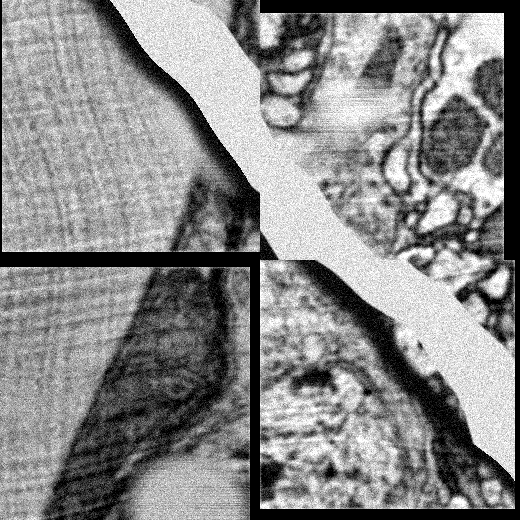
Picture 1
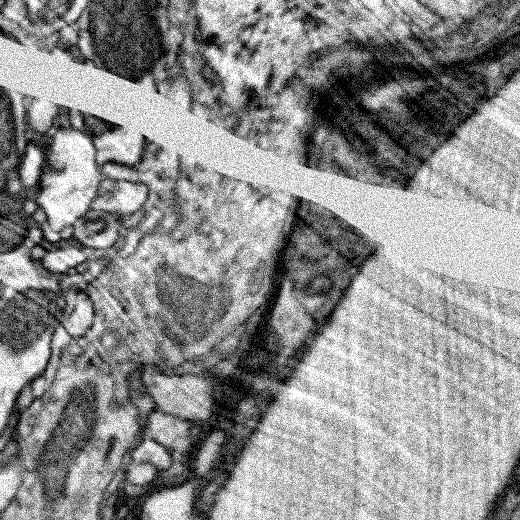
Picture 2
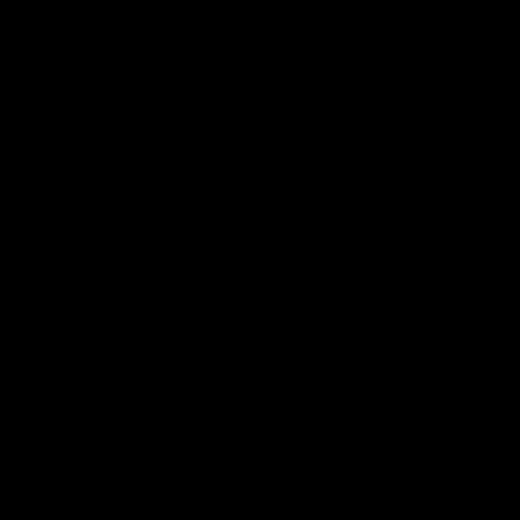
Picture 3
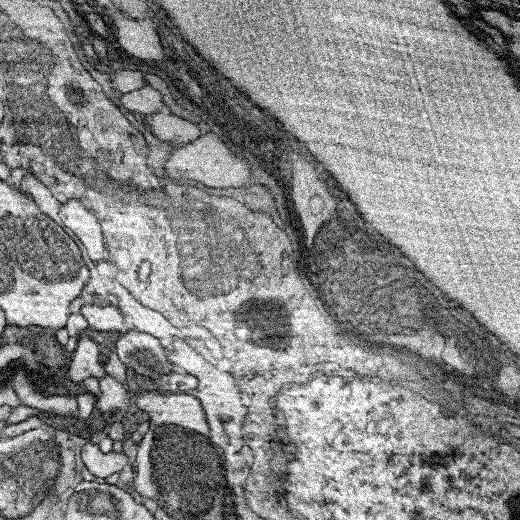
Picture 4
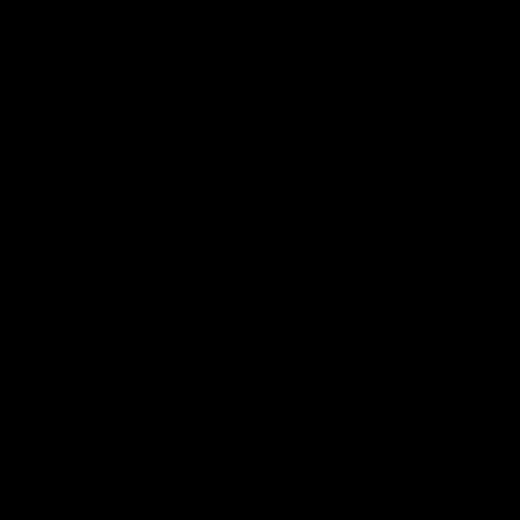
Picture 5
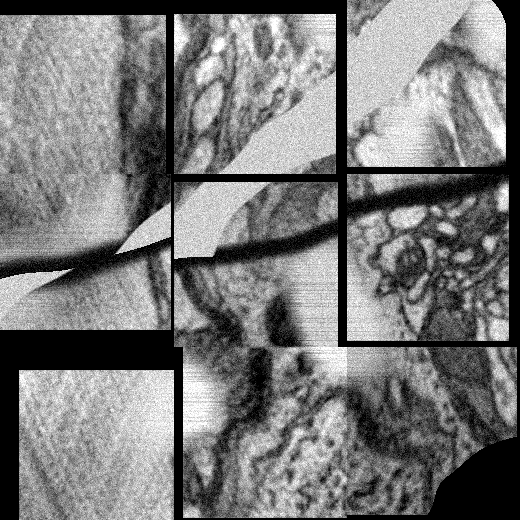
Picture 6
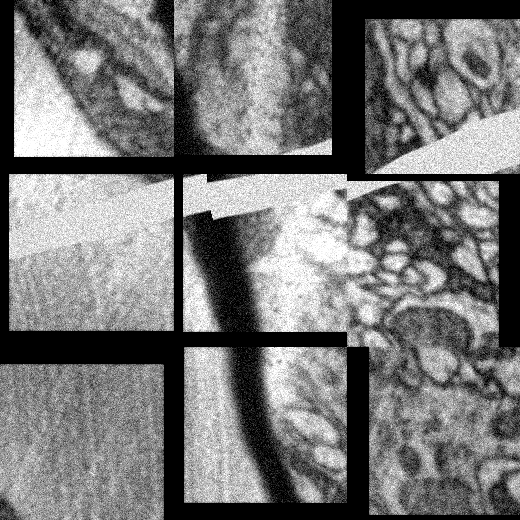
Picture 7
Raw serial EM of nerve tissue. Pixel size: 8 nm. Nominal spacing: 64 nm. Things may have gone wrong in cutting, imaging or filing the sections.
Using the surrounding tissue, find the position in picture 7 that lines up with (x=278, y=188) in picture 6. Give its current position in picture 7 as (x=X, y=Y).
(x=318, y=358)

